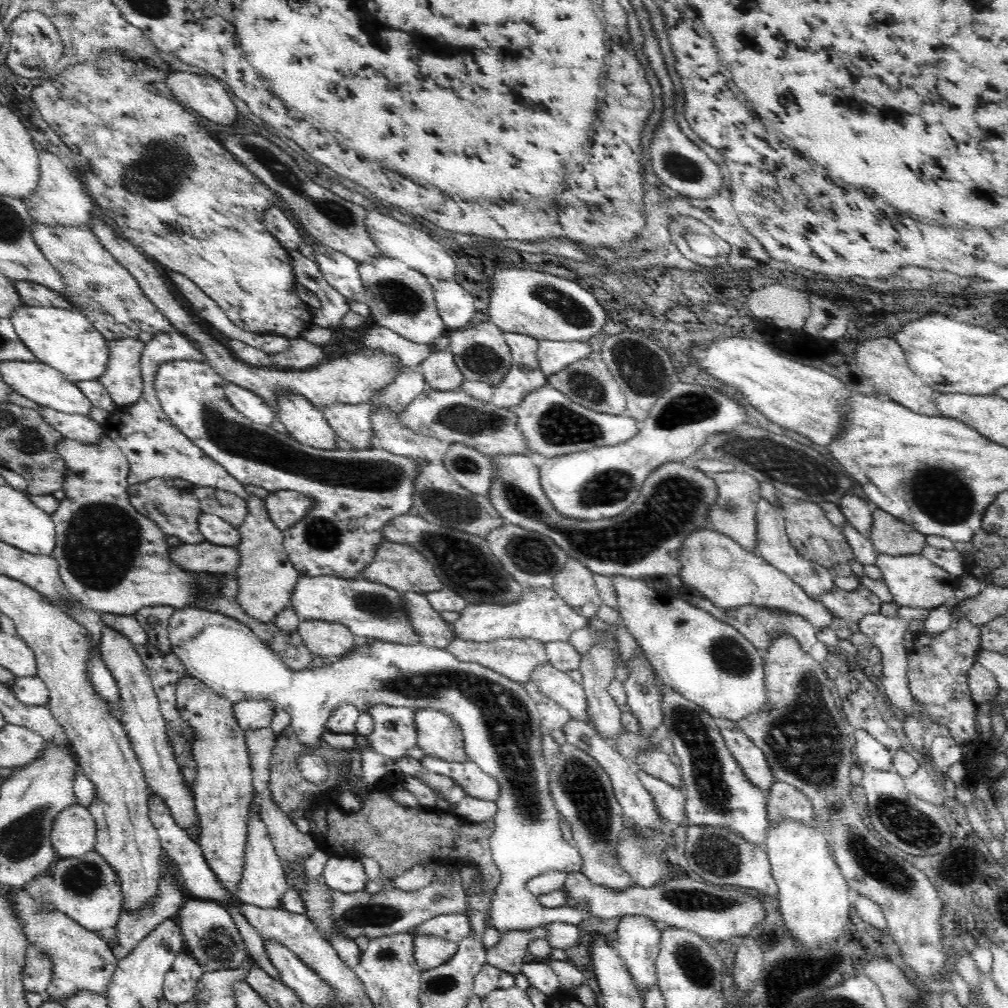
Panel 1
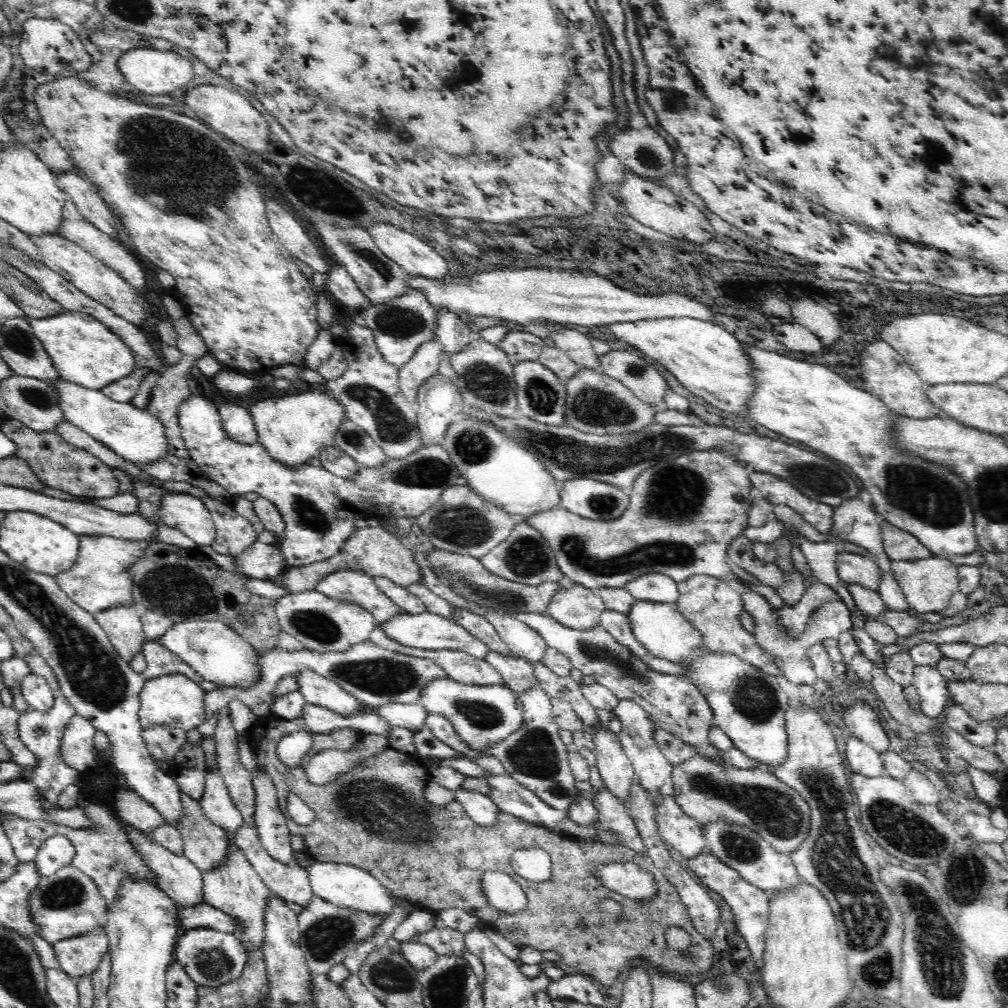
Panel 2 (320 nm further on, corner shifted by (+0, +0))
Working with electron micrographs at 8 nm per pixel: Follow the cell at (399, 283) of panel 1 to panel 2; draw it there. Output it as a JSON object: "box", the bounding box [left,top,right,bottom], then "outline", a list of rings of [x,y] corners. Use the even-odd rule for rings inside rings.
{"box":[362,289,436,364],"outline":[[[410,289],[407,293],[395,296],[383,303],[370,304],[362,310],[366,326],[376,336],[378,349],[389,363],[406,364],[415,352],[426,342],[435,341],[436,308],[422,289]]]}

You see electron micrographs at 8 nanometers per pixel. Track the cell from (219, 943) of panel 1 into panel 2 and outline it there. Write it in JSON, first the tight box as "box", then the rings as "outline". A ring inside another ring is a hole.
{"box":[174,927,249,986],"outline":[[[194,927],[180,933],[174,962],[180,963],[197,985],[218,986],[236,980],[244,970],[249,951],[238,936],[215,928]]]}

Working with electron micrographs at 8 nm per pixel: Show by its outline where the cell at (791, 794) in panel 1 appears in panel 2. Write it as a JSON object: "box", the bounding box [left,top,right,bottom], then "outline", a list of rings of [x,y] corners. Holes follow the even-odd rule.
{"box":[670,754,811,854],"outline":[[[698,754],[673,765],[670,778],[674,801],[690,818],[702,824],[728,819],[756,831],[778,852],[790,854],[806,838],[811,819],[809,805],[787,784],[760,768],[722,767]]]}

